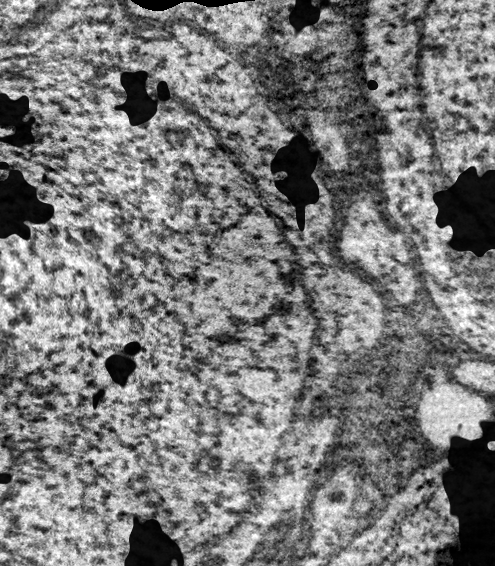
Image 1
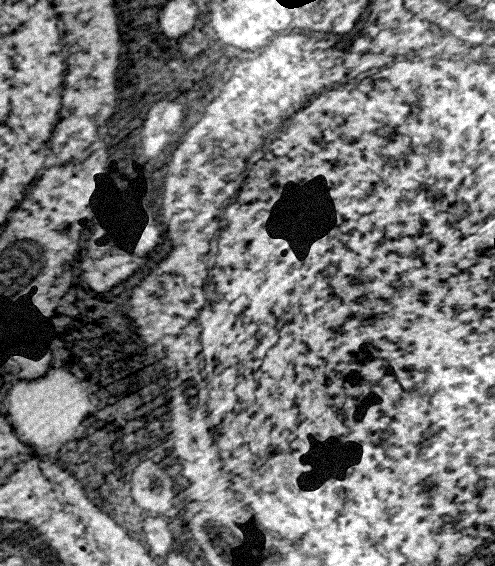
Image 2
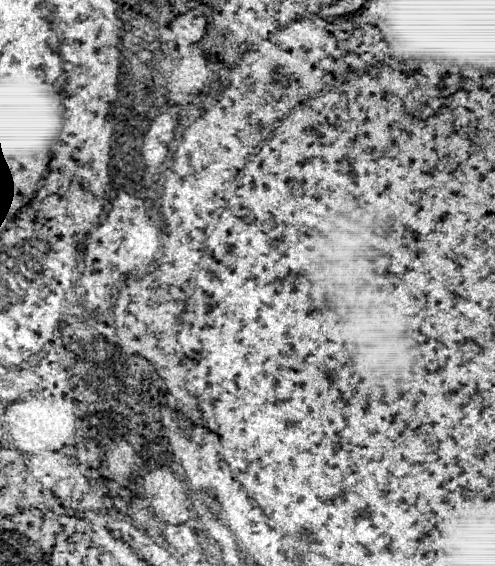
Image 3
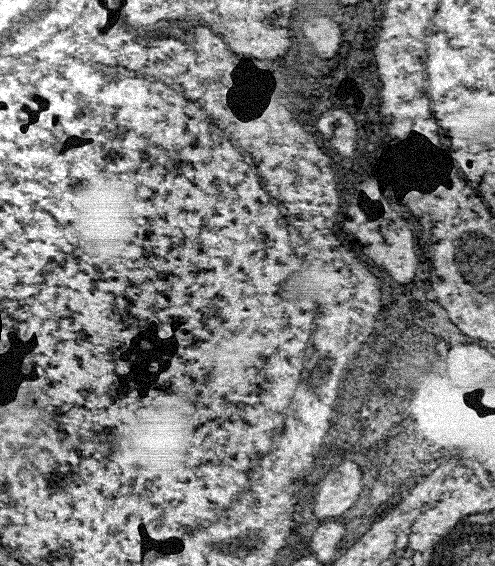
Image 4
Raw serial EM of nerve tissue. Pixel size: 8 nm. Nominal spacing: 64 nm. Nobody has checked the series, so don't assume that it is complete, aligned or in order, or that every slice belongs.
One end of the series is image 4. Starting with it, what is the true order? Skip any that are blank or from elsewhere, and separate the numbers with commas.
4, 2, 1, 3

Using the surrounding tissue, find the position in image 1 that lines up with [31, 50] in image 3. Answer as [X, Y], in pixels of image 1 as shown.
[450, 39]

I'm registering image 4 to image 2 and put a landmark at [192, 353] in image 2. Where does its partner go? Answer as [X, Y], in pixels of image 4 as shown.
[322, 339]

